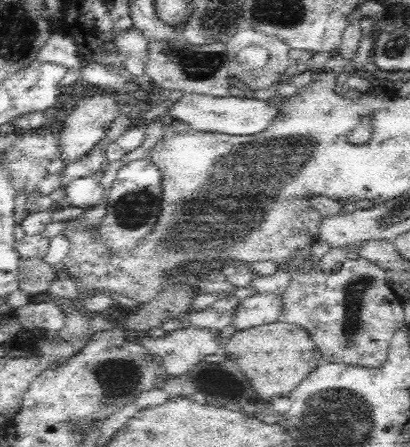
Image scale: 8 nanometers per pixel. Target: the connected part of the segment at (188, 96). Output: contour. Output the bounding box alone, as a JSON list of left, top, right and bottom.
[165,92,278,136]

